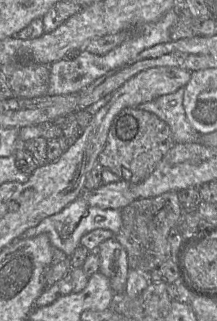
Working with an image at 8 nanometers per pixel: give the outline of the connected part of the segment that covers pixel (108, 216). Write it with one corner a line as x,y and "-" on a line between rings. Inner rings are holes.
80,195
60,212
44,218
38,225
24,231
19,238
32,238
41,233
46,233
49,237
52,247
63,251
68,257
71,257
76,247
80,245
80,239
86,233
95,229
107,229
114,234
118,233
122,225
120,209
102,209
96,206
90,206

